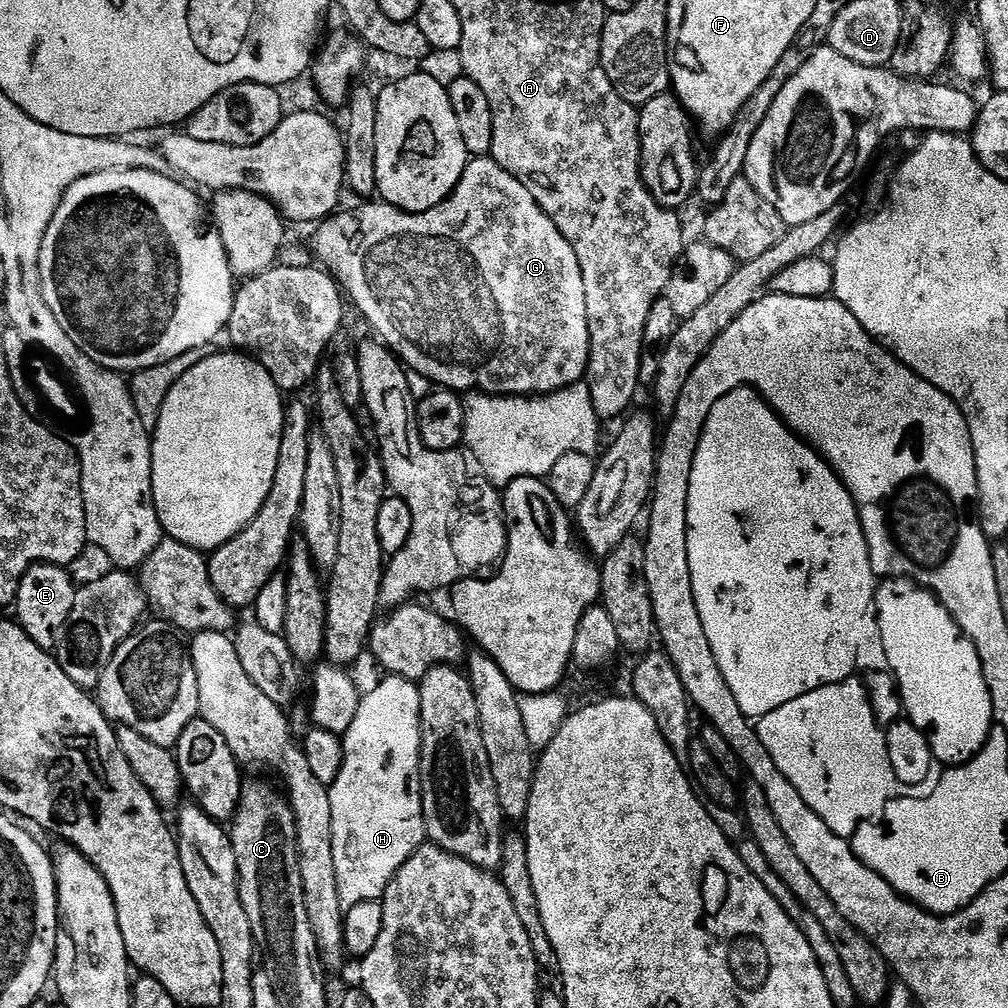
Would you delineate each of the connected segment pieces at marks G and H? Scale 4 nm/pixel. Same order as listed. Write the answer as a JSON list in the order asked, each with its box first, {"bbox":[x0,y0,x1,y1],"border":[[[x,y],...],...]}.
[{"bbox":[310,158,590,396],"border":[[[491,158],[469,159],[466,170],[458,182],[458,186],[438,206],[425,212],[404,212],[393,204],[383,202],[364,202],[361,208],[352,208],[349,212],[337,211],[327,220],[315,225],[316,233],[312,236],[310,252],[325,269],[336,275],[335,283],[346,293],[347,299],[356,303],[356,308],[368,319],[375,335],[411,371],[422,374],[433,385],[455,390],[460,394],[468,394],[475,390],[489,396],[542,396],[568,388],[572,384],[581,383],[588,371],[588,355],[590,354],[590,330],[586,318],[586,294],[582,290],[582,270],[578,266],[578,258],[562,238],[558,226],[534,202],[534,196],[516,176],[511,176],[502,166],[498,166]]]},{"bbox":[327,674,426,910],"border":[[[388,674],[383,678],[373,692],[361,695],[358,714],[354,714],[354,722],[342,734],[344,757],[338,778],[327,785],[334,874],[344,910],[358,906],[358,902],[380,900],[400,867],[426,840],[420,797],[420,689],[400,676]]]}]

